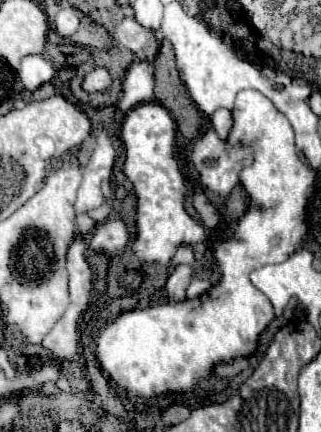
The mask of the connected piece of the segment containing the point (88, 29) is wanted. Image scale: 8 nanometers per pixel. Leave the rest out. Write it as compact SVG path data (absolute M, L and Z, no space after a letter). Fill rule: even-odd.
M81 17L81 29L71 39L75 39L75 43L79 43L79 45L91 45L97 49L109 49L111 47L111 39L109 39L107 31L101 25L95 25L87 17Z

